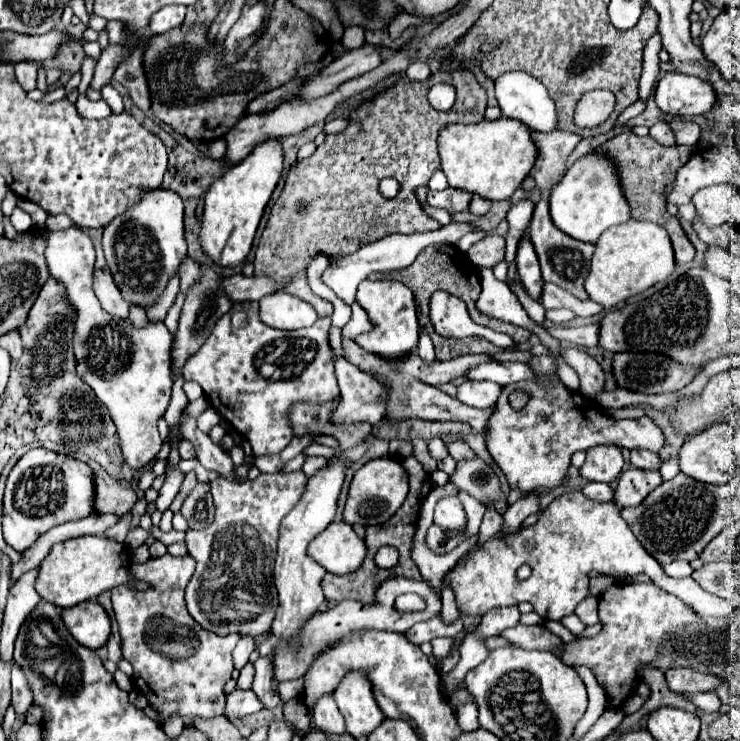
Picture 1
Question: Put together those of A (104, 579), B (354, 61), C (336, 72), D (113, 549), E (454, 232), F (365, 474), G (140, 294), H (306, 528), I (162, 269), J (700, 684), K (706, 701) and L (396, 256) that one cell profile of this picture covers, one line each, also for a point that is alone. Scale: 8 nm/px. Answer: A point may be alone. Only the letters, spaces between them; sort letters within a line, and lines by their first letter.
A D
B C
E L
F
G I
H
J
K

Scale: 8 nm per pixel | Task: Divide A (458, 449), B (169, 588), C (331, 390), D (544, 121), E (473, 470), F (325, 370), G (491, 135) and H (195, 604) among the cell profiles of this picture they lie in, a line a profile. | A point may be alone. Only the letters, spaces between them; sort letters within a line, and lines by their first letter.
A
B
C F
D
E
G
H

